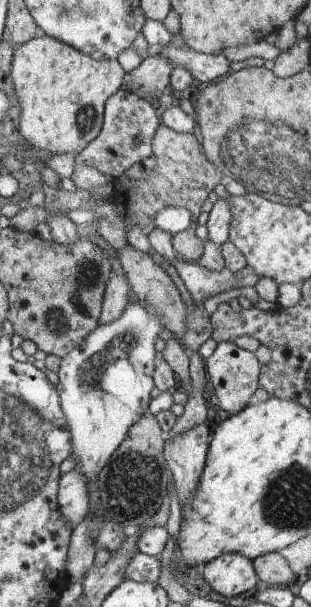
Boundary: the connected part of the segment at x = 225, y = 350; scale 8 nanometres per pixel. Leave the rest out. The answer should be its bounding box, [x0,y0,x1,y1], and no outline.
[205,342,261,414]

